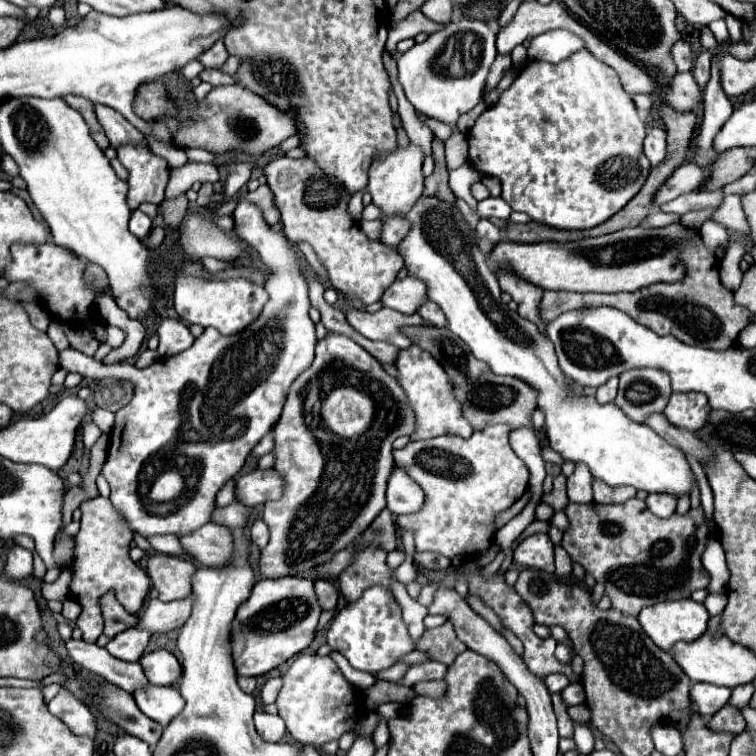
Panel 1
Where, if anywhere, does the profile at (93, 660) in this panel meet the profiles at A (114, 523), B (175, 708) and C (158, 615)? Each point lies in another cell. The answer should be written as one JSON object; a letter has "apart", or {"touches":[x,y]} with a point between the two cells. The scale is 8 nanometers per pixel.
{"A":{"touches":[88,641]},"B":{"touches":[140,686]},"C":"apart"}

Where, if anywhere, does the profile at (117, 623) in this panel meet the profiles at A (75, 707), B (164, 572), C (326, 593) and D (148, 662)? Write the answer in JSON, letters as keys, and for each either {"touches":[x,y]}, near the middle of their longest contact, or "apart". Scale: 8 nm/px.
{"A":"apart","B":"apart","C":"apart","D":"apart"}

